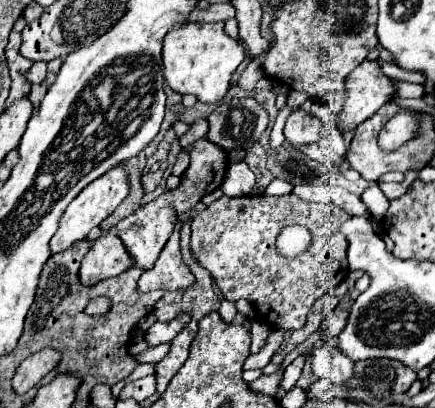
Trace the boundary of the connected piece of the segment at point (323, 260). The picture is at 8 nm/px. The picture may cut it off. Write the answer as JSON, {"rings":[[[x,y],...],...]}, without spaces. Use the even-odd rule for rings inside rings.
{"rings":[[[284,194],[284,196],[240,196],[240,198],[230,198],[222,196],[216,202],[212,202],[204,212],[196,214],[192,220],[192,240],[190,248],[196,260],[210,272],[217,288],[224,294],[226,300],[240,300],[246,298],[250,304],[254,302],[254,314],[258,320],[264,324],[270,324],[270,328],[280,328],[280,330],[298,330],[306,324],[306,314],[310,312],[312,304],[324,294],[334,290],[348,272],[342,272],[346,268],[346,240],[338,232],[338,224],[342,218],[334,214],[336,210],[326,210],[326,214],[310,216],[306,210],[306,200],[298,198],[296,194]],[[288,224],[300,224],[310,228],[314,236],[314,244],[308,252],[294,260],[284,260],[276,252],[276,236],[278,232],[288,226]]]}

